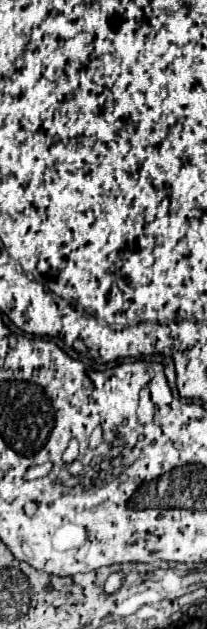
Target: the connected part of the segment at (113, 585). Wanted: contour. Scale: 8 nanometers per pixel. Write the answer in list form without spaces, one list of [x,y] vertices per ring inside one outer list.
[[[122,571],[112,573],[112,575],[106,579],[106,583],[104,583],[104,593],[106,593],[106,595],[112,595],[114,591],[118,591],[118,589],[122,587],[122,583],[124,583],[124,577],[126,577],[126,573],[122,573]]]

